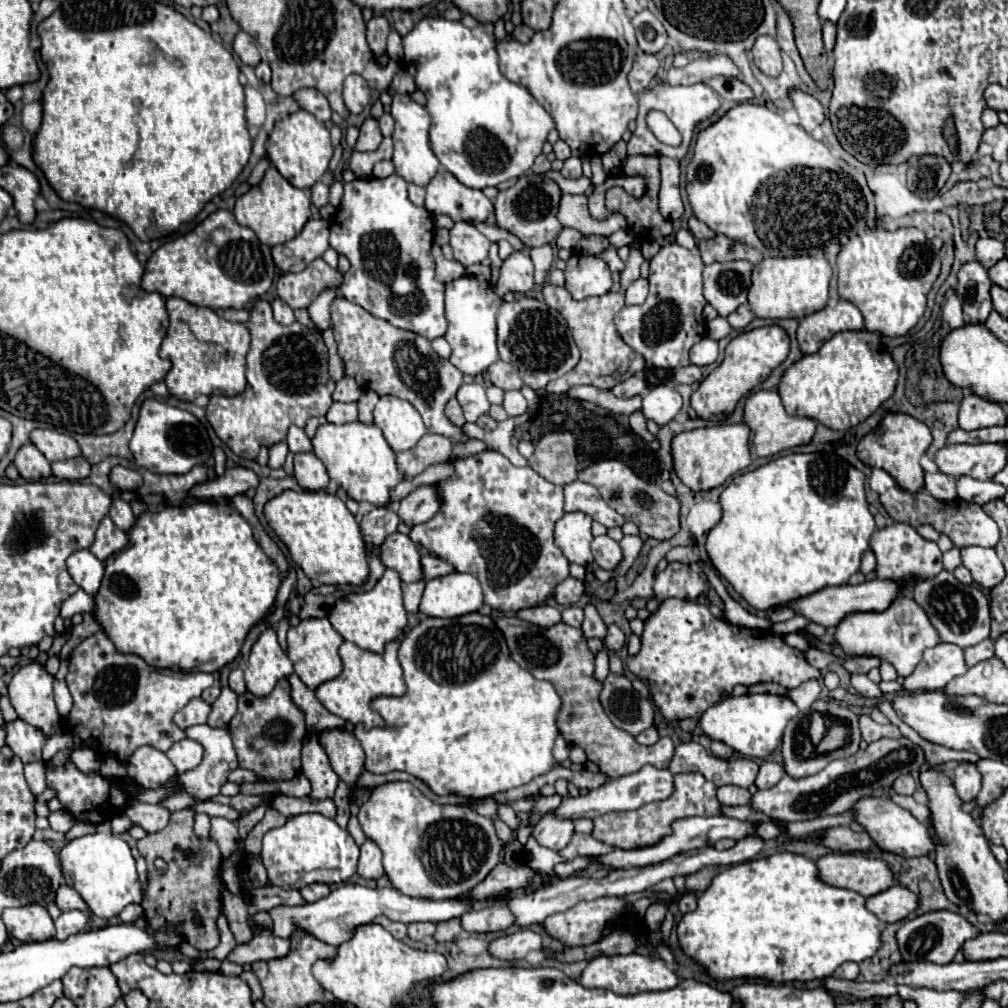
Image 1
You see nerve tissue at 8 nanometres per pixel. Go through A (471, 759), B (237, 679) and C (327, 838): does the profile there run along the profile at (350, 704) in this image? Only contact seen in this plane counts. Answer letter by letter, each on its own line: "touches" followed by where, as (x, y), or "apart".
A: touches (386, 695)
B: apart
C: apart

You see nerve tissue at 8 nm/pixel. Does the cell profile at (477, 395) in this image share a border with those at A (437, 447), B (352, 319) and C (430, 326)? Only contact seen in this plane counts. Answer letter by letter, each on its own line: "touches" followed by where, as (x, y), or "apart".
A: apart
B: touches (457, 389)
C: apart

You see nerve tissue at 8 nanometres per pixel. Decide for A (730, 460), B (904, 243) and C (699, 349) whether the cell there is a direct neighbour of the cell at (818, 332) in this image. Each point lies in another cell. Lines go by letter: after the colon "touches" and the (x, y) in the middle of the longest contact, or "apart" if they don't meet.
A: apart
B: touches (857, 307)
C: apart

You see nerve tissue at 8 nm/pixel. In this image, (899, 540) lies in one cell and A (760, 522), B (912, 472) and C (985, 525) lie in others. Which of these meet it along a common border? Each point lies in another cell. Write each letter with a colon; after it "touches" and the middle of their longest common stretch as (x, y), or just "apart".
A: touches (869, 538)
B: apart
C: touches (905, 523)

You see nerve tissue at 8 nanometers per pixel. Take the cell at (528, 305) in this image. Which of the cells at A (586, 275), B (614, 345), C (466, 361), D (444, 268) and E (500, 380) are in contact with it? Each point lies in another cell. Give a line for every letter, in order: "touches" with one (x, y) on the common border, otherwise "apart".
A: apart
B: touches (573, 339)
C: touches (499, 308)
D: apart
E: touches (513, 367)

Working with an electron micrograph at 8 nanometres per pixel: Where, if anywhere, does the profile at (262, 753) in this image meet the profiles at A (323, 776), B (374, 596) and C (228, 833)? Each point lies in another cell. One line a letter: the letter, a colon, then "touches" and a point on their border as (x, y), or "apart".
A: touches (301, 750)
B: apart
C: apart

